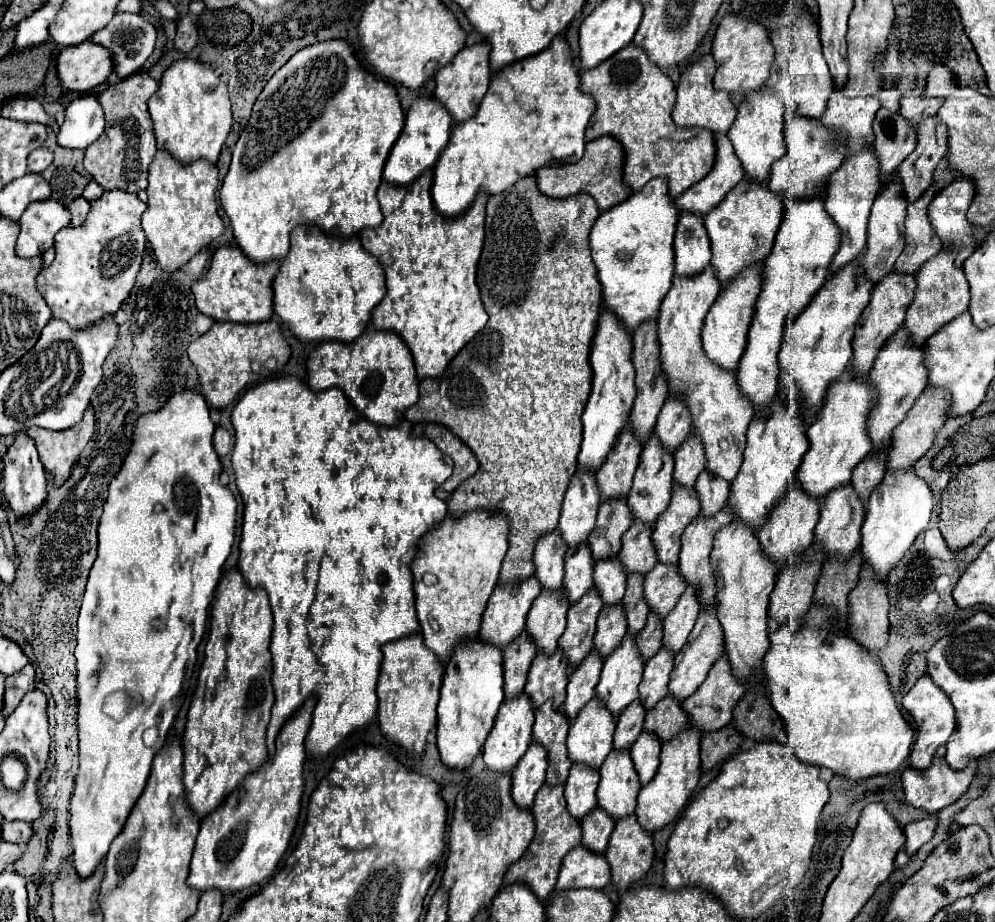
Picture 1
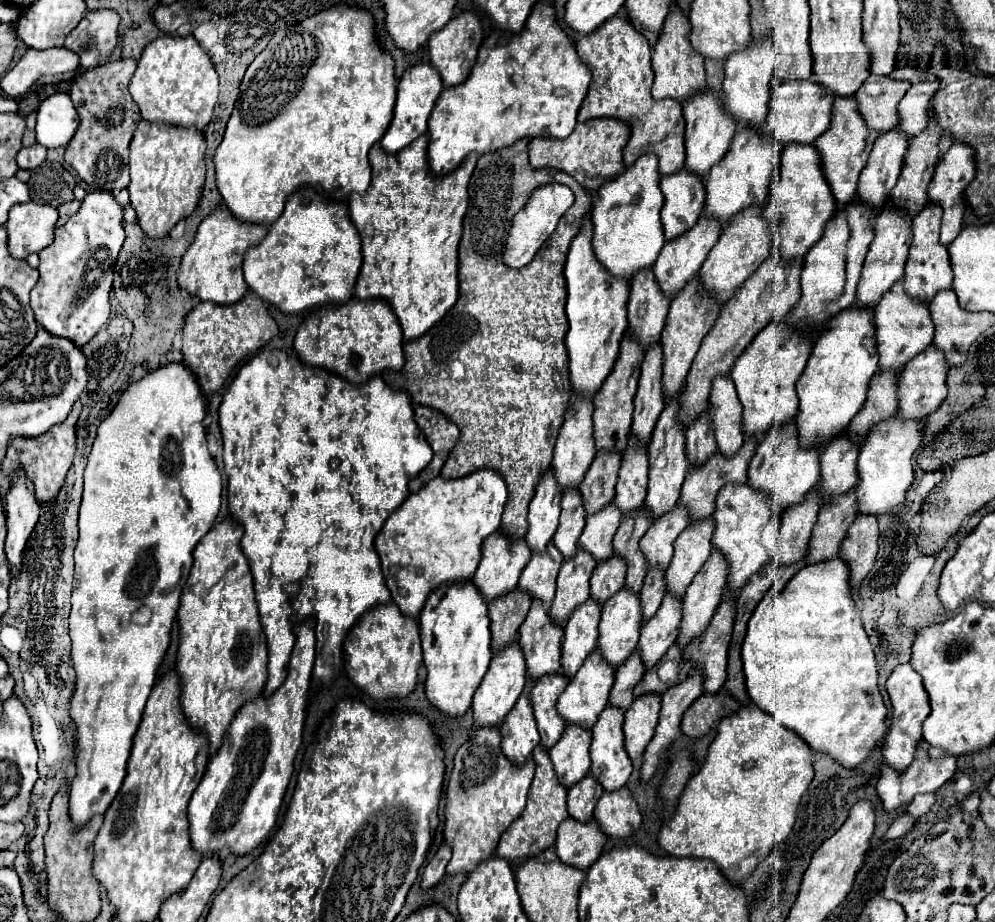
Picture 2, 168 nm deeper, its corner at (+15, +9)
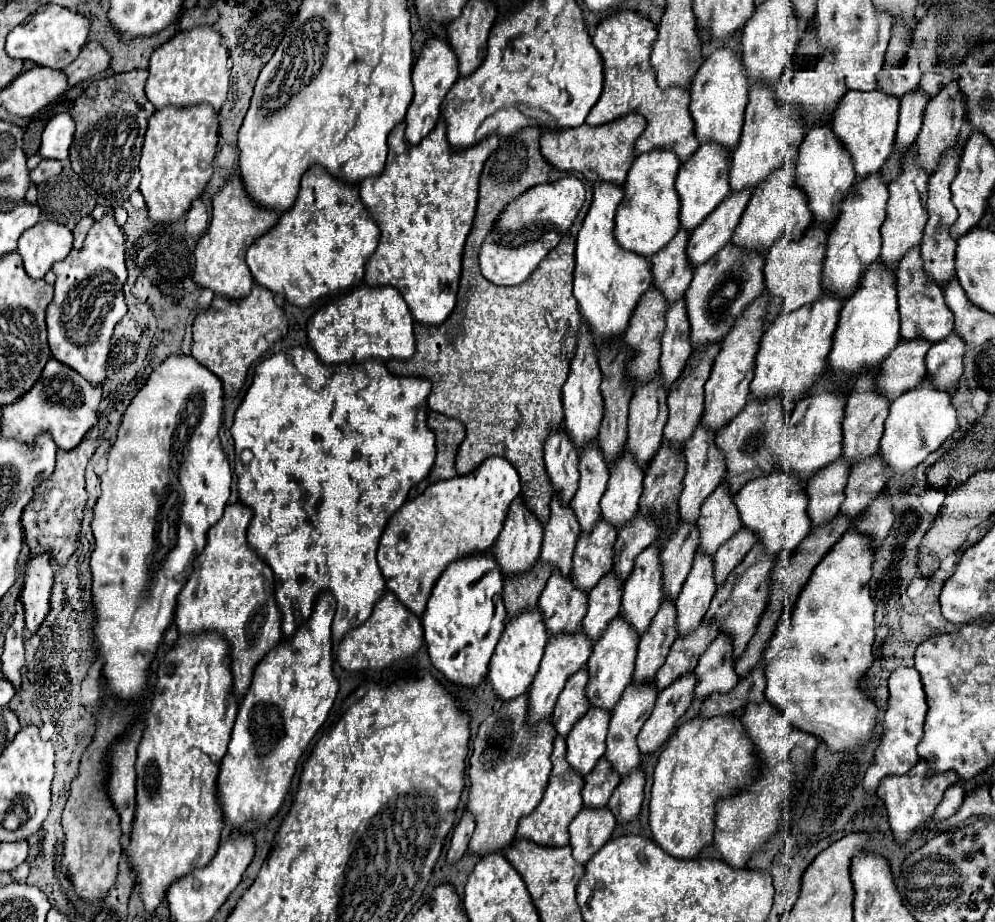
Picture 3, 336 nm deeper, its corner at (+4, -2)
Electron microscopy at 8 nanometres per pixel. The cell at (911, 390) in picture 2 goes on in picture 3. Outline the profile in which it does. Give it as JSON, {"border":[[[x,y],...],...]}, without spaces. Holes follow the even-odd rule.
{"border":[[[953,332],[951,336],[947,336],[947,340],[933,344],[925,356],[927,376],[949,394],[955,392],[955,384],[963,374],[963,352],[965,344]]]}

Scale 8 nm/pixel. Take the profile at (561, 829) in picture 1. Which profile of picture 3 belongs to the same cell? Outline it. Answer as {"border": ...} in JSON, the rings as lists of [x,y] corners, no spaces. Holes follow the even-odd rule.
{"border":[[[557,736],[555,738],[555,744],[553,744],[553,756],[551,756],[553,772],[551,772],[551,778],[549,778],[549,786],[545,790],[545,796],[543,796],[543,800],[539,802],[539,806],[529,816],[523,816],[519,820],[517,836],[515,838],[527,838],[527,840],[533,840],[533,842],[537,842],[541,846],[567,846],[569,844],[567,826],[571,824],[571,820],[575,818],[575,814],[583,808],[583,798],[581,798],[583,776],[579,776],[567,764],[565,752],[567,752],[565,738],[563,736]]]}

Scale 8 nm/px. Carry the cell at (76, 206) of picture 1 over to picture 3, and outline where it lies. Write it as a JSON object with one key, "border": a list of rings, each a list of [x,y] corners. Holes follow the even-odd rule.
{"border":[[[87,216],[87,218],[83,218],[77,226],[75,226],[75,230],[73,230],[73,236],[75,236],[75,242],[73,242],[73,248],[75,250],[79,250],[79,248],[83,248],[83,242],[85,242],[85,236],[87,236],[87,232],[89,232],[89,228],[93,226],[93,218],[91,216]]]}

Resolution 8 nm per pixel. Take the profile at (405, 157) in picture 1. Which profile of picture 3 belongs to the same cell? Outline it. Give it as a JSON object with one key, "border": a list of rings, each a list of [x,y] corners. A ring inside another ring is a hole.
{"border":[[[439,36],[425,40],[423,50],[413,64],[415,96],[413,96],[413,102],[409,104],[409,110],[405,116],[405,122],[407,122],[405,138],[409,144],[419,144],[435,128],[439,110],[441,110],[441,102],[457,78],[459,78],[459,68],[455,64],[455,52],[451,52],[451,48],[447,48],[447,40],[439,38]]]}

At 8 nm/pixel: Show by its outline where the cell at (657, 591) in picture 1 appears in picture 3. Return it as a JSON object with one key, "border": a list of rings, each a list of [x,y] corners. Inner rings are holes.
{"border":[[[699,420],[695,432],[691,434],[691,438],[685,442],[685,458],[687,458],[687,474],[683,480],[683,492],[679,496],[679,514],[683,516],[685,522],[697,522],[699,518],[699,510],[703,500],[719,486],[721,478],[723,478],[723,452],[719,452],[719,448],[715,448],[715,432],[707,432],[707,428],[703,428],[703,422]]]}

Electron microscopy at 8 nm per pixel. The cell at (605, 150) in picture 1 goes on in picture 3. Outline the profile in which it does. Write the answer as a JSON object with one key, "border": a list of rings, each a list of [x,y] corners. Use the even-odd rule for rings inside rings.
{"border":[[[625,114],[603,126],[581,124],[563,132],[543,132],[541,136],[541,154],[549,164],[559,170],[577,170],[585,174],[589,182],[613,182],[623,184],[625,176],[635,158],[635,142],[645,130],[647,120],[641,114]]]}

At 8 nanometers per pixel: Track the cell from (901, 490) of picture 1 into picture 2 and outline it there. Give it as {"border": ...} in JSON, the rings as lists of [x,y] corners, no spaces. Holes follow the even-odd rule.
{"border":[[[890,417],[882,425],[876,425],[868,435],[866,443],[858,455],[858,483],[856,483],[856,501],[858,515],[888,515],[894,507],[904,505],[906,493],[914,483],[914,465],[912,455],[922,441],[922,423],[920,421],[900,421]]]}

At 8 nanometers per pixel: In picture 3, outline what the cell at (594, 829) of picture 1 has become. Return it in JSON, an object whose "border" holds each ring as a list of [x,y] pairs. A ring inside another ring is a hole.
{"border":[[[605,756],[599,758],[599,764],[595,764],[593,772],[585,776],[585,788],[583,788],[585,806],[605,806],[619,780],[621,778],[611,768],[611,762]]]}

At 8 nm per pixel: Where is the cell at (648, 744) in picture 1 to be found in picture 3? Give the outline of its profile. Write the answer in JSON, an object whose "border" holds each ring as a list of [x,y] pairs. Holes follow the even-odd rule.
{"border":[[[689,672],[687,676],[675,680],[675,684],[669,684],[667,690],[659,692],[655,708],[637,736],[637,746],[641,754],[651,754],[671,736],[677,720],[691,706],[695,684],[695,674]]]}

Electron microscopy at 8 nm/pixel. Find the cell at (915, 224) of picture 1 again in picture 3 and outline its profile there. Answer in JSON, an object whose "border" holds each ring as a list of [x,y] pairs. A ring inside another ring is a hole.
{"border":[[[953,80],[953,82],[945,84],[945,86],[939,90],[939,94],[929,100],[929,104],[927,104],[927,108],[925,108],[923,128],[921,128],[921,132],[919,132],[917,146],[919,146],[919,164],[921,164],[929,174],[933,174],[933,172],[937,170],[937,162],[939,162],[941,154],[957,142],[957,136],[959,136],[959,128],[961,128],[963,118],[965,118],[963,92],[959,90],[959,84]]]}

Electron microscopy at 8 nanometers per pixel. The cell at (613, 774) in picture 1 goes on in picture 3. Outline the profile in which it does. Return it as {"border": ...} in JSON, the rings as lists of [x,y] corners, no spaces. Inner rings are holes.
{"border":[[[633,680],[633,682],[623,690],[623,696],[619,698],[619,702],[615,704],[615,708],[613,708],[613,712],[611,712],[605,758],[613,764],[613,768],[619,772],[619,776],[629,774],[629,772],[631,772],[633,768],[637,768],[639,762],[641,762],[641,752],[639,752],[639,748],[637,748],[637,734],[639,734],[641,726],[645,724],[645,720],[649,718],[649,714],[653,712],[657,694],[659,694],[659,690],[655,688],[655,680],[651,680],[651,684],[647,684],[647,688],[639,688],[639,684],[635,684],[635,680]]]}

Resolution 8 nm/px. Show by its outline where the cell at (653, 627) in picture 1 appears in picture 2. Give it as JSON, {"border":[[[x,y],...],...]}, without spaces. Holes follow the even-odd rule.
{"border":[[[650,569],[644,579],[644,587],[640,591],[640,607],[642,607],[642,621],[648,621],[658,611],[664,597],[664,571]]]}

